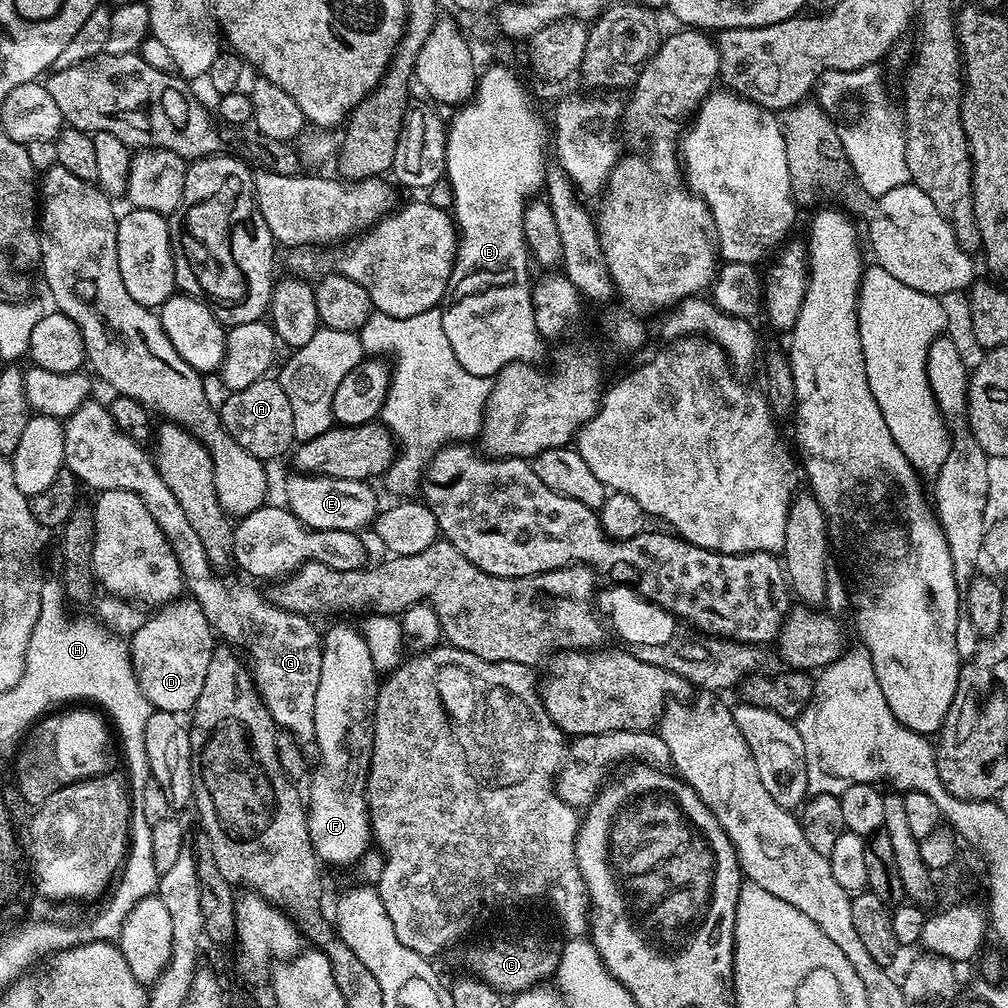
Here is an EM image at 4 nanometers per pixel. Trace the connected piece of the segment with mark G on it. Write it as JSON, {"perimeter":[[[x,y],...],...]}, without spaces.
{"perimeter":[[[95,398],[85,400],[84,407],[74,410],[74,414],[67,417],[63,427],[64,463],[67,471],[71,472],[81,485],[89,484],[90,487],[96,488],[97,493],[126,490],[138,494],[142,498],[142,502],[146,502],[146,510],[150,510],[150,514],[154,514],[154,522],[158,522],[158,530],[162,530],[162,534],[166,534],[166,542],[170,542],[170,550],[174,550],[174,558],[178,558],[178,566],[184,575],[185,589],[190,593],[191,599],[195,600],[202,608],[202,612],[204,612],[215,635],[225,645],[235,646],[237,649],[248,648],[249,656],[246,656],[246,660],[250,665],[252,678],[256,681],[256,689],[260,692],[266,710],[270,710],[272,721],[276,723],[277,729],[283,730],[297,741],[301,755],[305,759],[317,759],[319,746],[315,738],[314,714],[316,712],[316,693],[321,678],[321,666],[325,662],[325,657],[322,654],[318,632],[312,626],[313,621],[307,616],[298,615],[297,612],[288,612],[285,609],[280,609],[278,605],[271,604],[268,599],[265,599],[265,593],[261,589],[251,588],[248,584],[239,584],[236,580],[227,584],[226,581],[216,577],[219,576],[217,569],[213,568],[212,563],[208,560],[208,551],[204,548],[202,538],[198,538],[194,525],[186,519],[186,510],[182,510],[182,506],[178,503],[178,498],[174,498],[170,486],[166,486],[166,482],[162,482],[153,457],[149,453],[147,456],[140,449],[143,447],[117,426],[111,411],[105,405],[103,408]]]}

